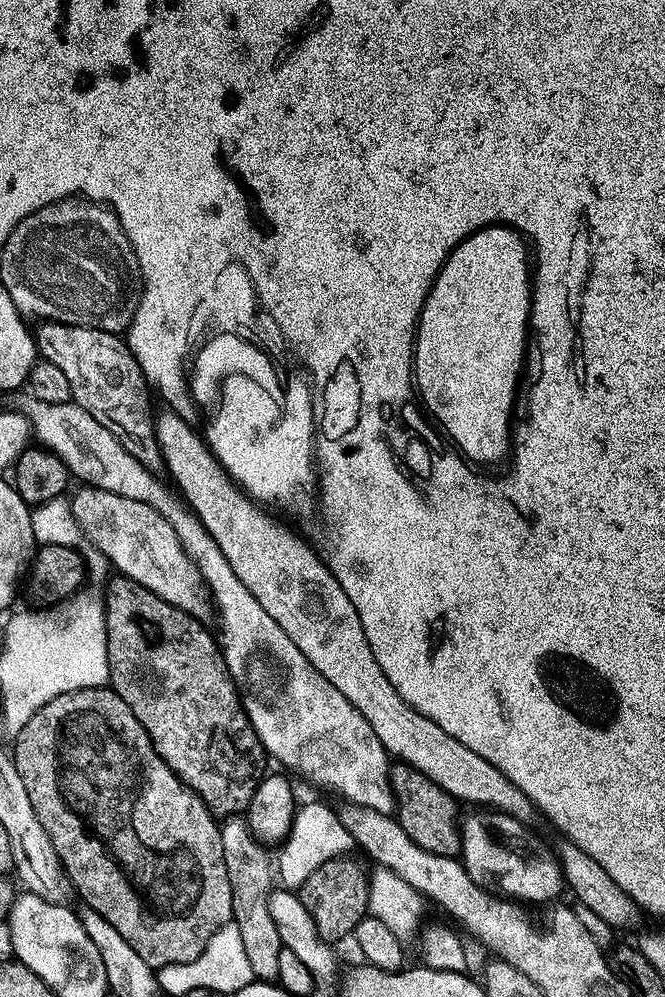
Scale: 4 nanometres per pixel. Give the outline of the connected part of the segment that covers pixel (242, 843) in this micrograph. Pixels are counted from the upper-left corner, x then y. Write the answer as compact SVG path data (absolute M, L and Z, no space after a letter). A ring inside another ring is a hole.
M228 818L220 824L220 837L222 838L223 857L226 863L227 873L230 875L232 890L232 921L238 925L240 937L248 962L253 970L253 974L260 980L272 980L277 977L278 954L283 944L277 927L274 926L270 917L268 896L274 886L274 862L269 858L269 849L261 841L257 840L248 828L248 821L244 818Z

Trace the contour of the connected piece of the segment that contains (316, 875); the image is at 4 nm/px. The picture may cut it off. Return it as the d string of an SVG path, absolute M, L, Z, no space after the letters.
M337 858L326 861L298 887L302 906L312 916L314 926L323 940L337 942L353 931L357 921L368 912L368 882L366 868L356 860Z

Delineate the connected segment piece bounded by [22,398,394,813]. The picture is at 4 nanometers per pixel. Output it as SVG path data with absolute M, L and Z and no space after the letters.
M25 399L22 405L23 411L30 417L30 432L36 436L41 445L53 452L68 467L69 473L73 477L80 479L81 485L90 488L101 488L107 492L118 494L122 498L134 498L138 502L146 502L146 506L152 506L174 526L174 534L178 534L178 542L186 550L186 554L191 558L196 569L200 571L200 576L204 580L205 589L210 593L211 603L214 605L214 612L220 615L220 632L218 631L218 644L222 649L222 659L224 666L228 670L228 676L236 686L236 691L240 694L240 705L248 715L250 726L258 734L262 742L265 753L272 756L280 764L285 764L288 768L293 768L296 772L301 772L308 780L313 780L316 784L321 784L324 788L333 788L338 795L349 804L357 804L370 810L391 813L394 808L392 798L392 788L388 785L388 770L390 767L390 757L388 751L378 742L378 734L370 730L370 722L354 710L354 706L322 674L310 666L310 662L290 642L289 636L282 631L282 626L258 606L258 598L242 586L238 574L230 570L230 562L226 562L226 554L210 538L206 526L197 518L195 512L189 509L183 499L167 483L163 484L157 473L151 472L146 466L142 466L136 458L122 446L122 442L106 426L101 426L91 414L86 414L82 406L74 402L63 404L62 402L42 402L41 400Z

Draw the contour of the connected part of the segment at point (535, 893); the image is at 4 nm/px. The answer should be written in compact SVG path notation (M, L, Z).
M476 810L473 816L463 817L460 824L461 861L467 874L476 884L501 895L525 902L546 902L554 899L565 889L565 880L560 863L551 847L547 848L534 833L524 836L525 825L512 816L495 810Z

